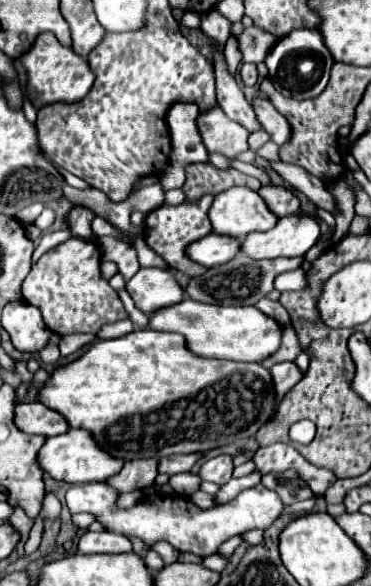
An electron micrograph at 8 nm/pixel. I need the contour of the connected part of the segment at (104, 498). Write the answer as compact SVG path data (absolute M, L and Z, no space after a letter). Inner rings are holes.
M106 482L78 484L66 492L66 504L70 508L70 514L78 514L78 512L92 514L100 524L104 524L108 532L128 538L140 538L146 546L154 546L156 542L166 540L178 552L192 552L196 556L214 554L222 542L246 530L254 530L254 528L266 530L284 510L284 504L278 498L278 494L274 490L272 492L266 490L264 484L248 488L240 492L232 502L208 510L198 508L190 498L164 496L164 494L146 496L132 508L120 508L118 496L120 496L118 490Z

